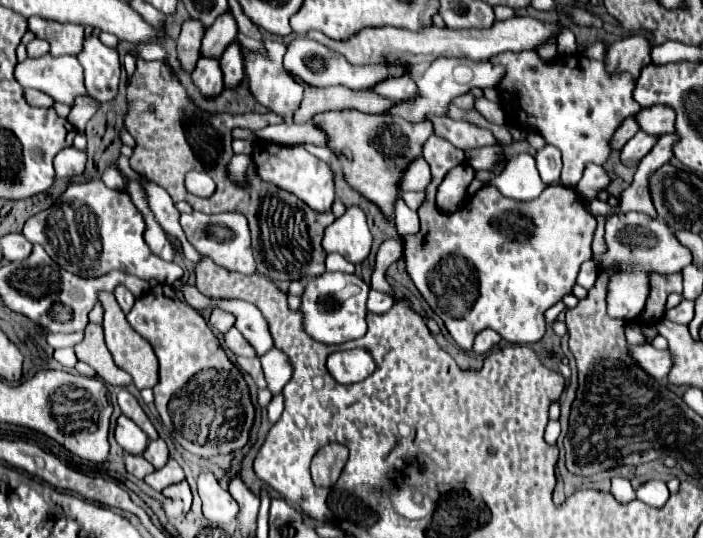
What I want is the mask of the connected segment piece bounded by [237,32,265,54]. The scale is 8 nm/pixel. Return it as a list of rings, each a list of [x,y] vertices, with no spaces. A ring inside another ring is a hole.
[[[241,32],[237,34],[237,38],[239,38],[239,42],[243,44],[243,48],[247,48],[250,51],[258,51],[262,54],[265,54],[265,48],[262,41],[258,41],[252,38],[247,38],[247,36],[243,36]]]

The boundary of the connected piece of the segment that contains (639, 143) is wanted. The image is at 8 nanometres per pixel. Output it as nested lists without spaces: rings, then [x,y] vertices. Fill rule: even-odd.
[[[637,132],[637,136],[633,136],[633,140],[629,140],[623,150],[621,150],[621,162],[625,166],[637,166],[641,162],[641,158],[649,152],[649,148],[653,148],[653,144],[657,144],[659,136],[645,136],[645,132]]]

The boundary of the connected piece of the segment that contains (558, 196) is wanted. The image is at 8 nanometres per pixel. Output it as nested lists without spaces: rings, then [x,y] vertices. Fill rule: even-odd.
[[[431,136],[423,144],[423,158],[427,160],[427,164],[431,164],[433,184],[429,184],[429,188],[425,190],[425,200],[417,210],[421,228],[417,234],[403,236],[407,274],[411,276],[417,290],[423,296],[429,296],[431,310],[435,310],[435,314],[445,322],[449,334],[463,350],[471,350],[477,332],[485,328],[497,330],[507,342],[513,344],[531,344],[541,340],[547,330],[545,310],[573,290],[579,266],[585,260],[591,260],[591,240],[597,222],[593,216],[589,216],[589,212],[585,212],[585,200],[579,196],[579,192],[561,184],[549,184],[541,192],[541,196],[531,202],[517,202],[505,198],[495,186],[483,186],[457,212],[439,214],[435,194],[441,180],[453,166],[463,162],[467,156],[473,168],[487,170],[495,164],[495,160],[501,158],[501,154],[503,152],[499,144],[463,152],[459,148],[453,148],[453,144],[449,144],[447,140]],[[511,210],[519,212],[521,216],[501,216]]]

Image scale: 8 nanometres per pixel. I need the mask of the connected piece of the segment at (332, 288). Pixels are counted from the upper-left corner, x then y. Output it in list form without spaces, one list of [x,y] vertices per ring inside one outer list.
[[[323,272],[317,278],[311,278],[301,296],[301,310],[305,314],[305,332],[317,342],[325,344],[343,344],[347,340],[357,340],[365,334],[365,302],[369,286],[357,274],[341,272]]]

